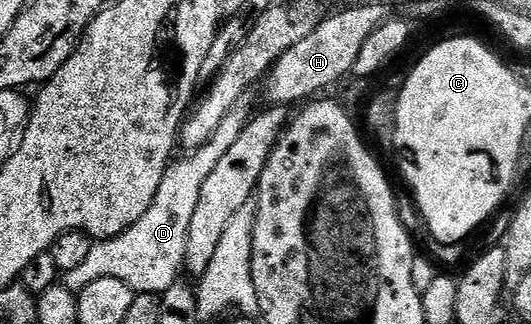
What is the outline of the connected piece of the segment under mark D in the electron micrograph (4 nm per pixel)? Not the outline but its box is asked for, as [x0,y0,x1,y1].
[62,97,254,296]

